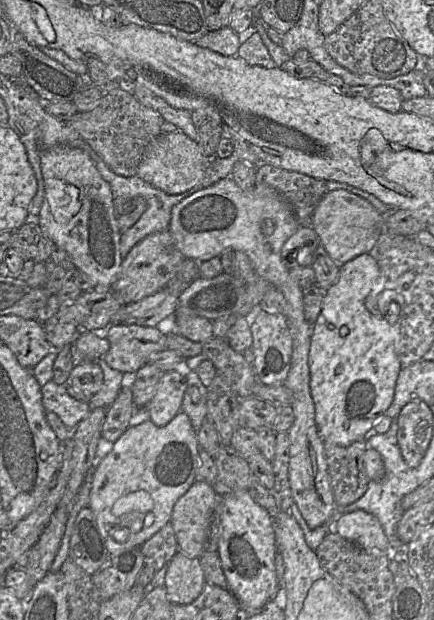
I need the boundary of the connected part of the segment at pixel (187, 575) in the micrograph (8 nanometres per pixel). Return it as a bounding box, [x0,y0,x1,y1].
[164,551,205,604]

